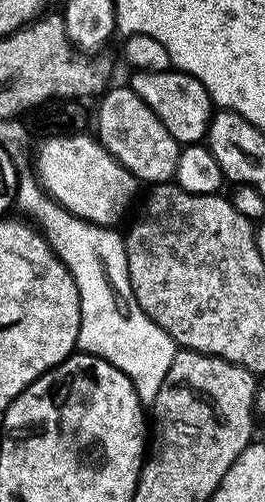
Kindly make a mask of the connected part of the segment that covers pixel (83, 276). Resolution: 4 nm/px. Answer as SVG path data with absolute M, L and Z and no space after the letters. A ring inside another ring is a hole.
M38 188L35 189L27 193L27 209L31 213L40 212L38 224L51 250L73 275L81 295L79 349L117 367L117 371L124 373L133 383L144 406L154 406L165 384L165 375L169 375L169 367L173 367L177 346L168 333L161 331L161 327L157 327L157 323L153 323L153 319L141 311L133 295L124 234L115 233L119 231L111 227L82 221L69 210L54 203L49 204L48 198ZM46 205L48 209L43 209Z

